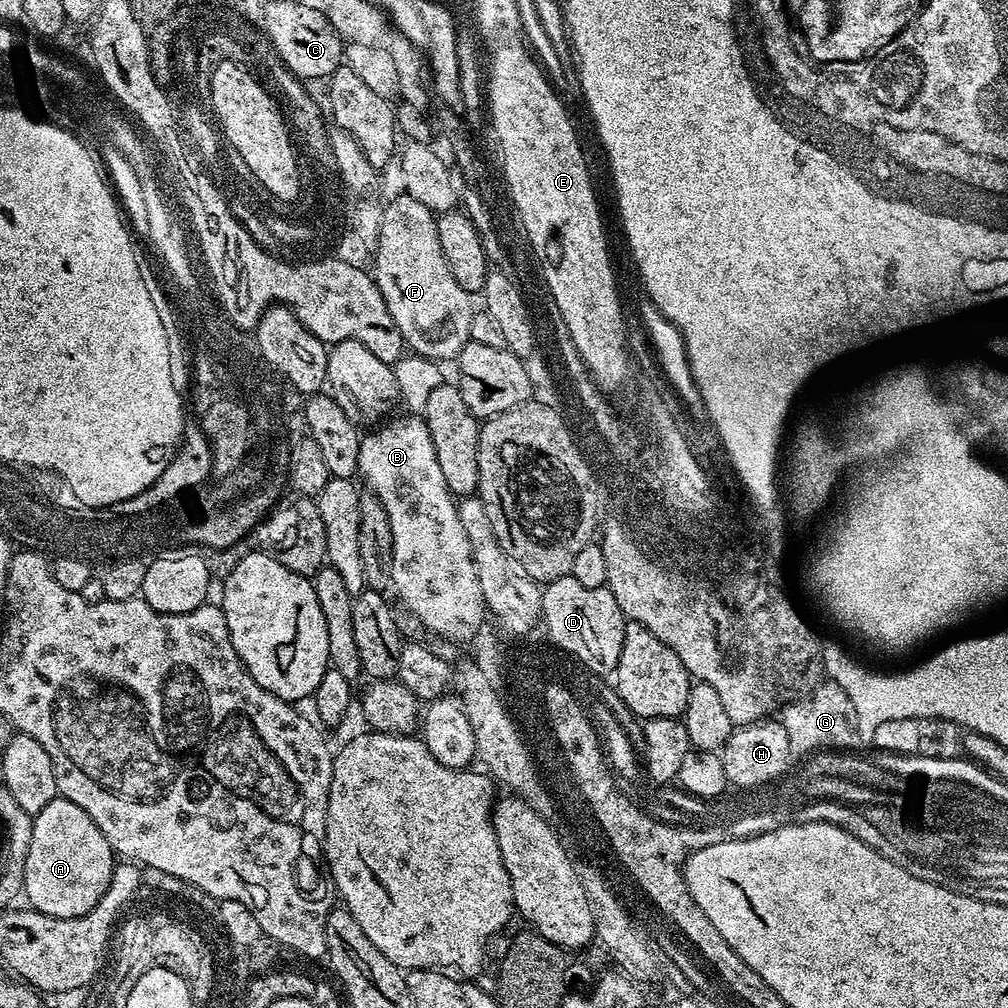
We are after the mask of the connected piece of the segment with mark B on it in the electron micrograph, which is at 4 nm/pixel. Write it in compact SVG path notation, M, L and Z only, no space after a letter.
M403 415L381 423L361 439L358 476L368 483L367 491L376 496L389 518L393 539L391 587L397 598L428 634L468 642L486 620L470 538L466 538L466 530L458 522L458 504L448 491L446 478L442 478L423 415Z

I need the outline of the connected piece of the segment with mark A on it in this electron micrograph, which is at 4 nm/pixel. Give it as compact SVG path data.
M63 798L50 801L32 822L23 895L37 912L54 918L83 918L106 894L112 881L114 853L82 806Z

